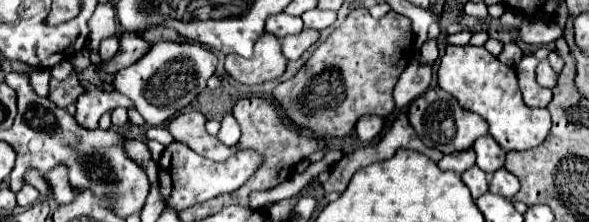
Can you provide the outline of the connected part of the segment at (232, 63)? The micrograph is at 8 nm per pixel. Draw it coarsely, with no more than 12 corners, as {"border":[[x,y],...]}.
{"border":[[263,33],[255,55],[227,55],[225,71],[257,85],[283,75],[287,59],[275,35]]}

